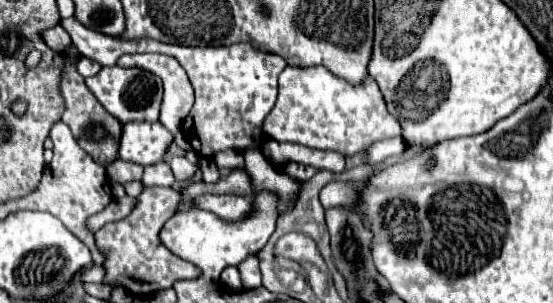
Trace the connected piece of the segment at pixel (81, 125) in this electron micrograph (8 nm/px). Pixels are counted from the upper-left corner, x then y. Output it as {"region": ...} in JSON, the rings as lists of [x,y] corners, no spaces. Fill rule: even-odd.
{"region":[[[67,47],[67,65],[65,65],[65,73],[63,73],[63,81],[61,81],[61,93],[63,93],[63,99],[65,99],[65,113],[61,117],[61,121],[65,125],[69,125],[69,129],[73,131],[73,137],[75,141],[81,145],[83,151],[87,151],[93,161],[97,161],[99,165],[109,165],[113,163],[117,157],[119,157],[119,139],[121,139],[121,129],[123,125],[113,117],[109,115],[105,109],[101,109],[101,105],[97,105],[97,99],[89,93],[83,77],[77,73],[75,65],[77,65],[77,53],[71,47]]]}

